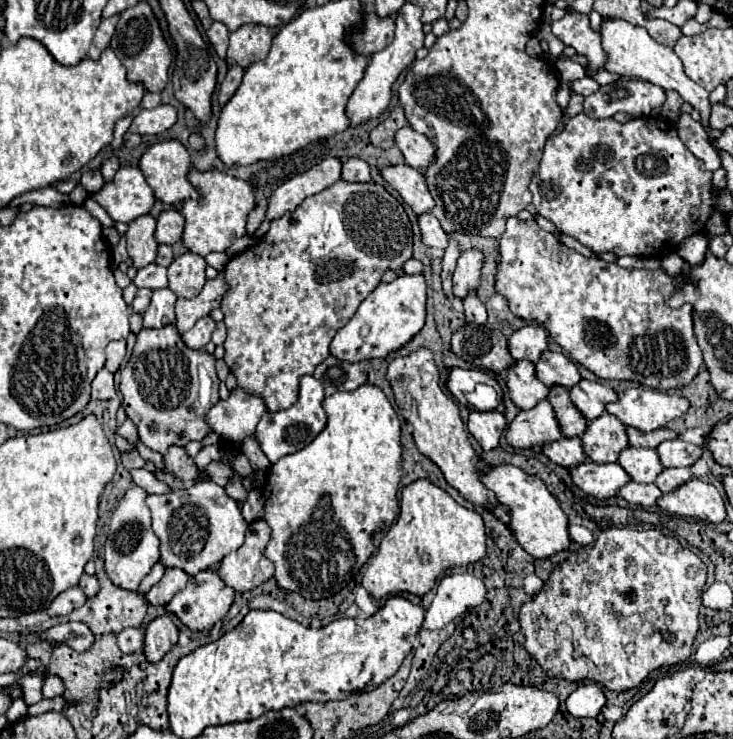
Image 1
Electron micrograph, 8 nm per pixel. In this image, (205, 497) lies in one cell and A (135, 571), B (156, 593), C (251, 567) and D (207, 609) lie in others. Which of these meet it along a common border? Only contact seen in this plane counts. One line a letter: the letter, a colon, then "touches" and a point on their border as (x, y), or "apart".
A: touches (152, 528)
B: touches (179, 568)
C: touches (236, 548)
D: touches (202, 570)

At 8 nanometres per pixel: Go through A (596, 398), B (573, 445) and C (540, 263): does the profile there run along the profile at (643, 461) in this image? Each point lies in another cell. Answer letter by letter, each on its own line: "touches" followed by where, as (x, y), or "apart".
A: apart
B: apart
C: apart

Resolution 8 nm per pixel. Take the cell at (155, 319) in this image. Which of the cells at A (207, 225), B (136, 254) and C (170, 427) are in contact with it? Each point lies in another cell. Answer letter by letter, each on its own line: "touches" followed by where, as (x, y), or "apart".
A: apart
B: apart
C: touches (159, 328)

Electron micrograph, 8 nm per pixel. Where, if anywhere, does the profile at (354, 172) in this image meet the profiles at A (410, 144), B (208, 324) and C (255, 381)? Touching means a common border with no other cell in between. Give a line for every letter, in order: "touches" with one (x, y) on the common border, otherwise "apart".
A: apart
B: apart
C: touches (355, 181)

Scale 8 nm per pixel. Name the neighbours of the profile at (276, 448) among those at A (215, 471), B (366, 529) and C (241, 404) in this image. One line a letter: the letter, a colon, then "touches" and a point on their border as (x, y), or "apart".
A: apart
B: touches (312, 440)
C: touches (258, 422)

